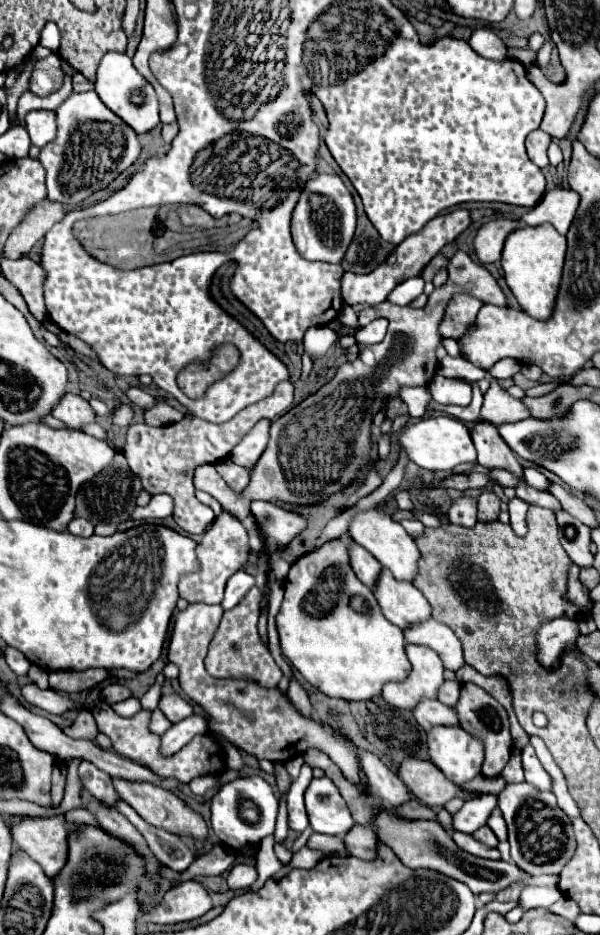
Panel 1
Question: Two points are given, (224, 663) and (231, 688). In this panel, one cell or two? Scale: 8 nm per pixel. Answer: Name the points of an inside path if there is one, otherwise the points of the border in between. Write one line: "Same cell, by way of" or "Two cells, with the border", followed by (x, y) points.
Two cells, with the border (223, 611), (220, 625), (214, 634), (205, 659), (206, 670), (214, 678), (241, 678), (254, 681), (256, 684), (267, 689), (278, 687)

